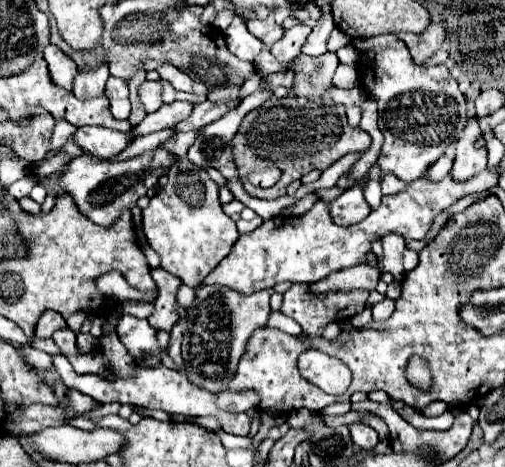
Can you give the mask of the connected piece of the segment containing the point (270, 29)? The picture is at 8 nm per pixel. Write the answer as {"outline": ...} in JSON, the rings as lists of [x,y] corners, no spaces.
{"outline":[[[266,17],[264,21],[250,19],[250,21],[248,21],[248,29],[250,29],[258,39],[262,39],[262,43],[268,45],[268,47],[272,47],[272,45],[274,45],[276,41],[280,41],[282,35],[284,35],[284,27],[278,25],[278,23],[274,21],[274,17]]]}

